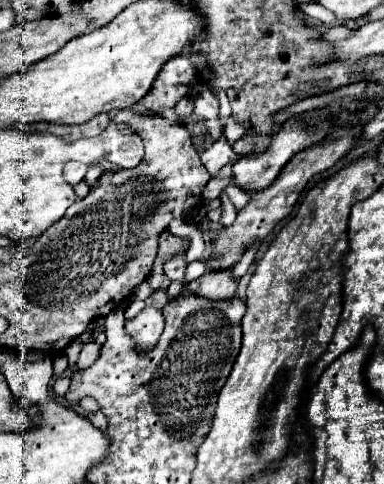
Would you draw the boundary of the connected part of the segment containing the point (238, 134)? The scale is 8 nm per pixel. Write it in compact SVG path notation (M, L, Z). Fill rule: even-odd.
M231 116L227 121L224 134L229 143L233 144L238 139L243 137L245 134L245 129L243 129L243 126Z

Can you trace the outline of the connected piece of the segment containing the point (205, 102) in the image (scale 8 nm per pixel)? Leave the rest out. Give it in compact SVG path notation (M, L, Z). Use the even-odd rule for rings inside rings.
M203 89L193 95L193 103L195 103L195 113L209 119L209 129L207 129L209 135L217 139L221 135L221 127L217 125L217 111L219 111L217 97L209 89Z

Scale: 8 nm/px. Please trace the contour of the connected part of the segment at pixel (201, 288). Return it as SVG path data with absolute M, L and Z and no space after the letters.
M207 271L199 279L189 283L189 289L195 295L209 297L209 299L231 299L237 291L239 279L233 277L229 271Z

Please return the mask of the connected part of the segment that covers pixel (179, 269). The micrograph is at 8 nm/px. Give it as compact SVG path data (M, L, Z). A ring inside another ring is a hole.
M175 257L175 259L165 263L165 275L169 279L183 279L185 277L185 267L187 267L187 261L183 257Z

